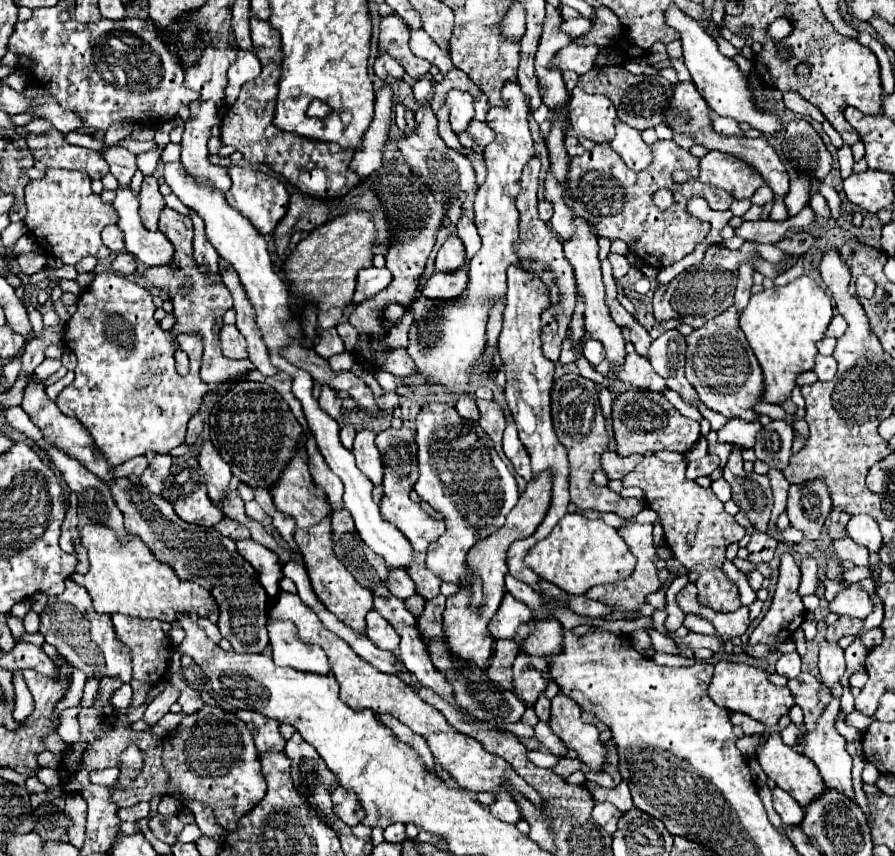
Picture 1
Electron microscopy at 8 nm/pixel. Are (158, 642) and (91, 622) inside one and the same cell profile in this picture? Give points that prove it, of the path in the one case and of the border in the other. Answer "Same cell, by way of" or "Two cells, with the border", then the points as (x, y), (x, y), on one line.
Two cells, with the border (110, 615), (112, 625), (115, 627), (116, 637), (119, 637), (119, 640), (124, 645), (127, 645), (128, 649), (131, 649), (132, 680), (130, 683)

